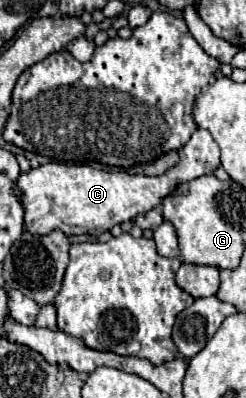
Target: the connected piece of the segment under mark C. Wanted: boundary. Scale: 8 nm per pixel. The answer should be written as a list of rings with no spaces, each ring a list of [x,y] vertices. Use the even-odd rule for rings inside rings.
[[[196,129],[190,141],[180,149],[180,163],[166,171],[162,177],[130,175],[126,171],[102,171],[90,165],[62,165],[48,163],[22,173],[16,181],[20,189],[20,203],[24,207],[24,231],[34,235],[48,235],[60,229],[66,237],[70,235],[102,235],[114,225],[132,221],[140,213],[154,209],[166,195],[184,181],[210,175],[220,167],[220,149],[214,137]]]

